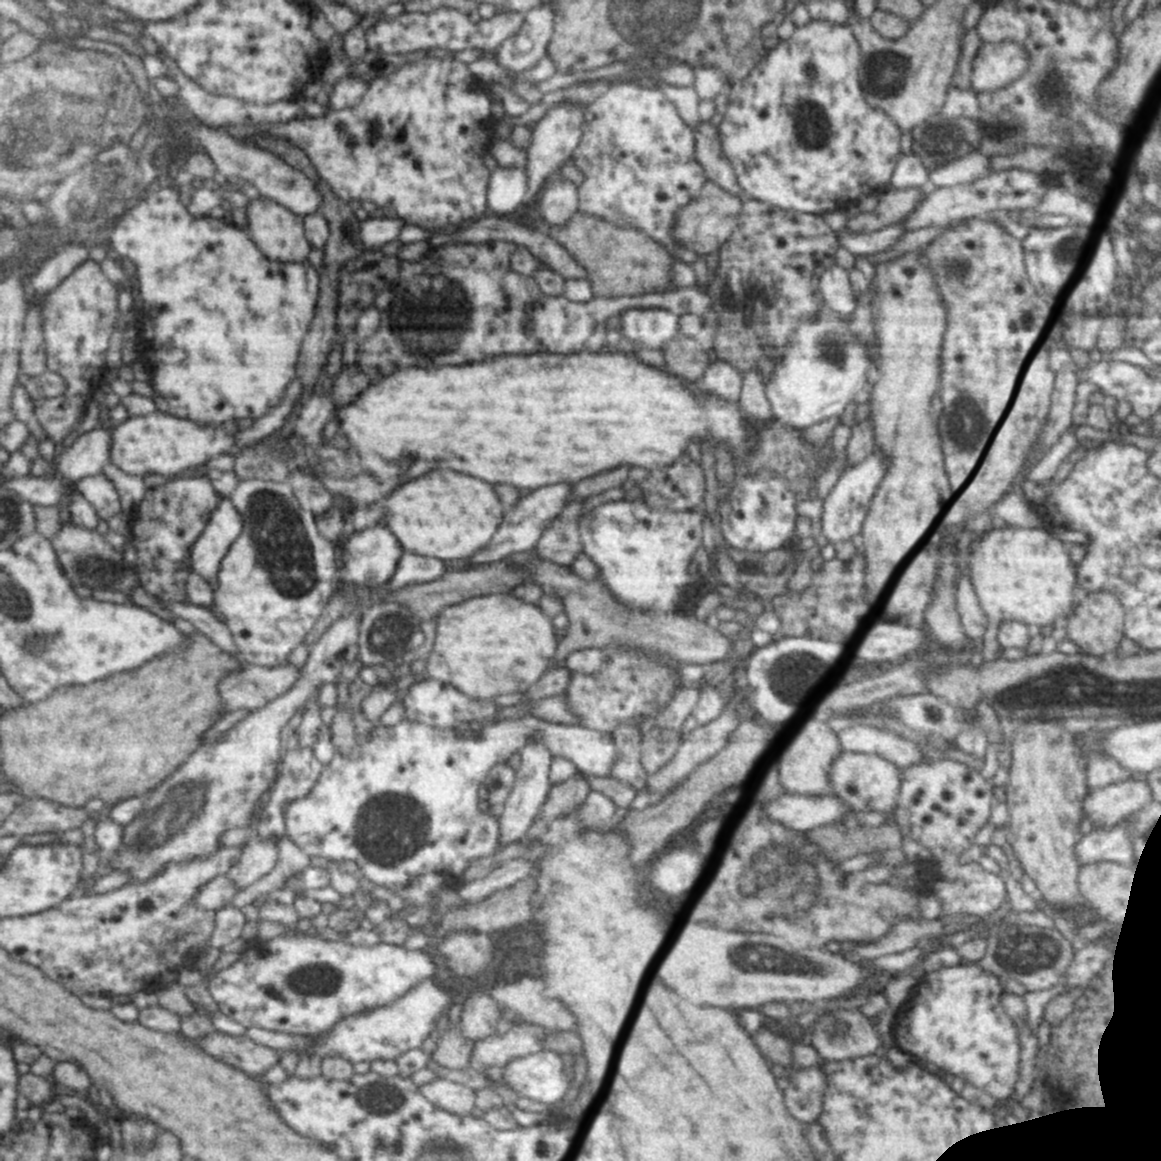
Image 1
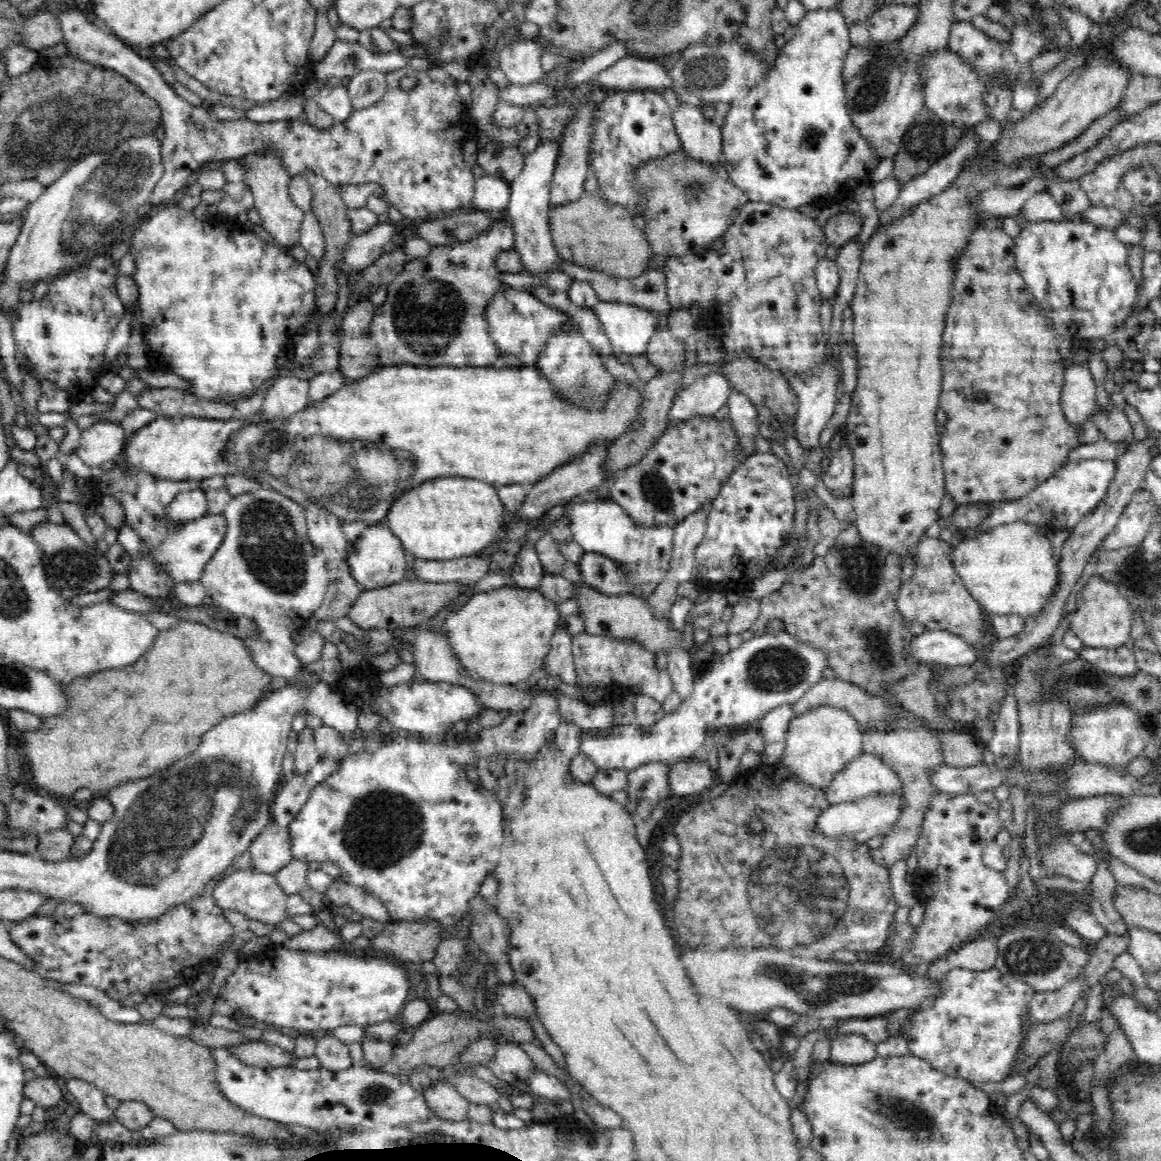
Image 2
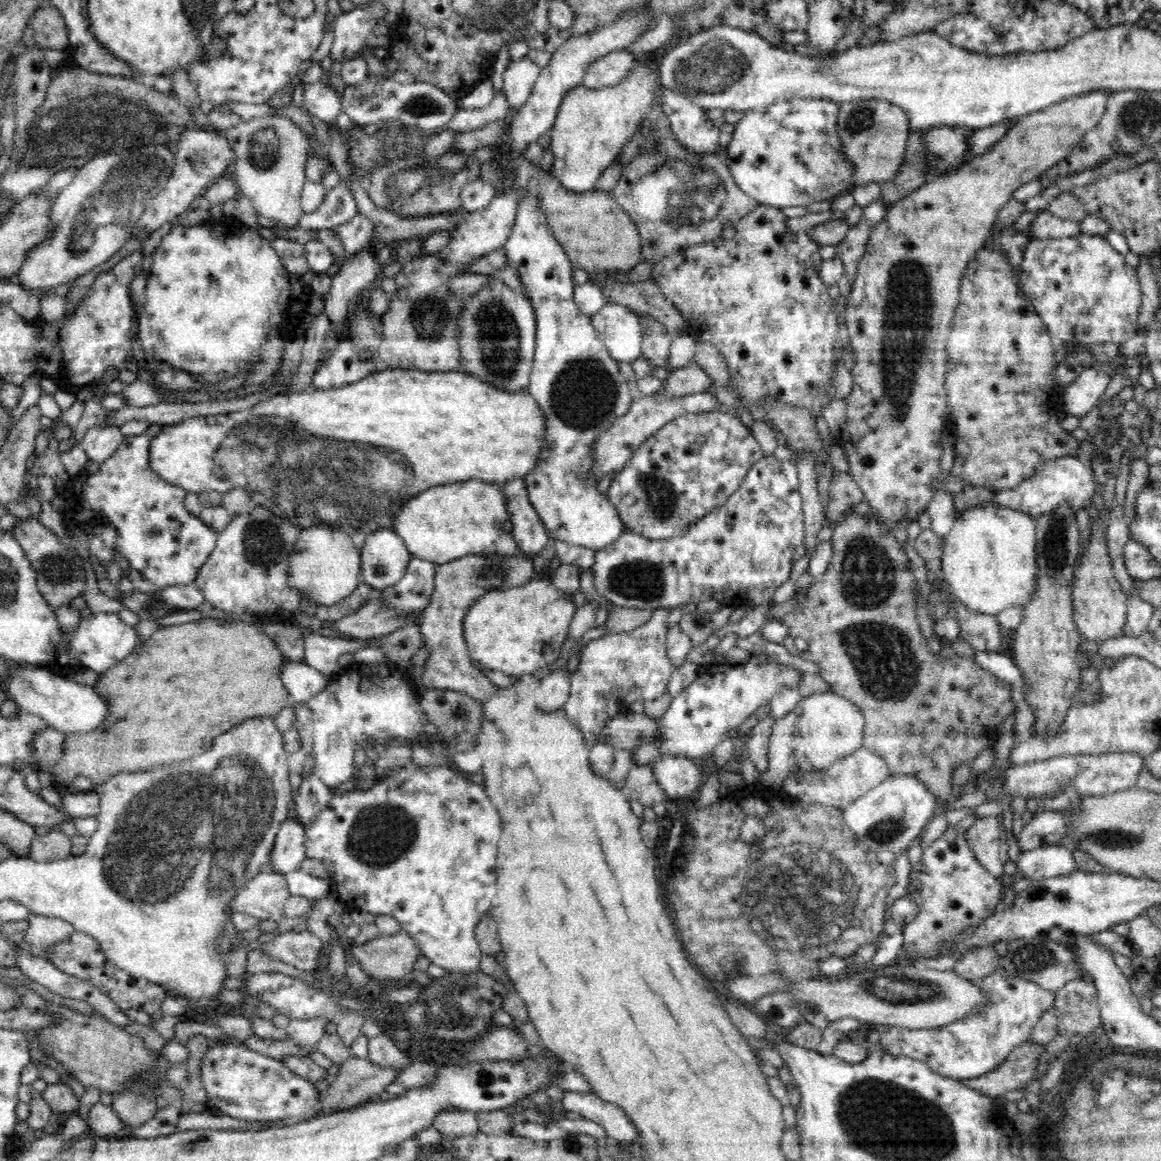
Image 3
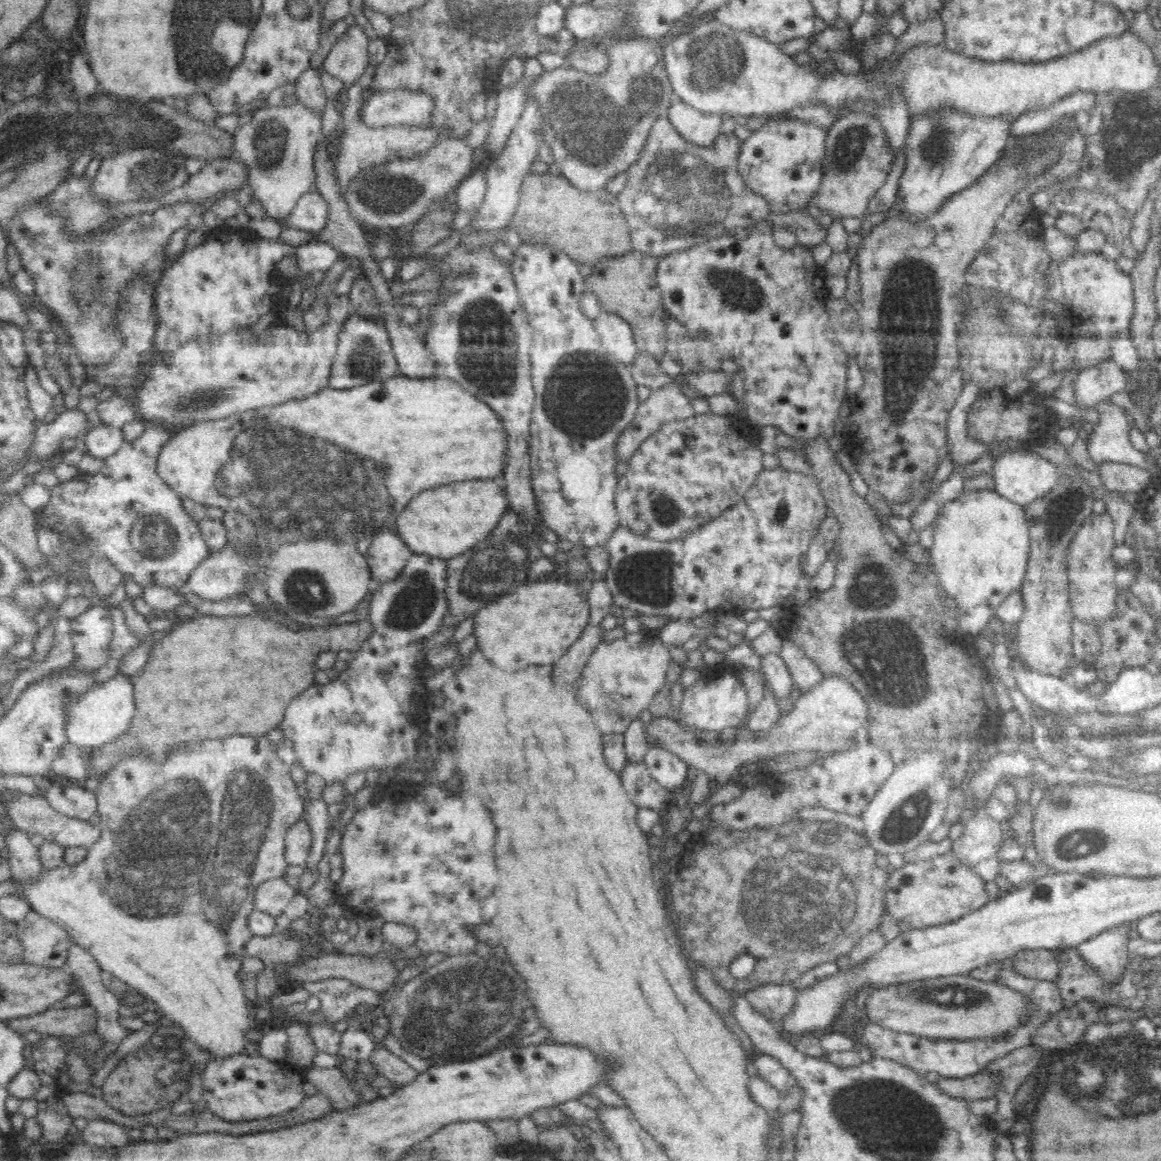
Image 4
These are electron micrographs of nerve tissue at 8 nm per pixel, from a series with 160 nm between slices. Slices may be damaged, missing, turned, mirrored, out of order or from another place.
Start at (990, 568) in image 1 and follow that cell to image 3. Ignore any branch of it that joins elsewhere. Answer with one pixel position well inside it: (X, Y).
(990, 558)

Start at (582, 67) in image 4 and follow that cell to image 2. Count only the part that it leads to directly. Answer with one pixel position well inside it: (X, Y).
(630, 73)

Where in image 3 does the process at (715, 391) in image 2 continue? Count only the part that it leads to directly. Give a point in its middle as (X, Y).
(613, 450)

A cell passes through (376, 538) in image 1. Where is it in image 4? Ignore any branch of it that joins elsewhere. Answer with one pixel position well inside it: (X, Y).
(389, 555)

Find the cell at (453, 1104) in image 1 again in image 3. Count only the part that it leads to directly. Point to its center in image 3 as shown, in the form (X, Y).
(455, 1123)

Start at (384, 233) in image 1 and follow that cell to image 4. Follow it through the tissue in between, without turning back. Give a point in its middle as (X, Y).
(210, 379)

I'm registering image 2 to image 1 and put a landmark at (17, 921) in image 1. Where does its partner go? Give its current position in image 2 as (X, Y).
(14, 919)

